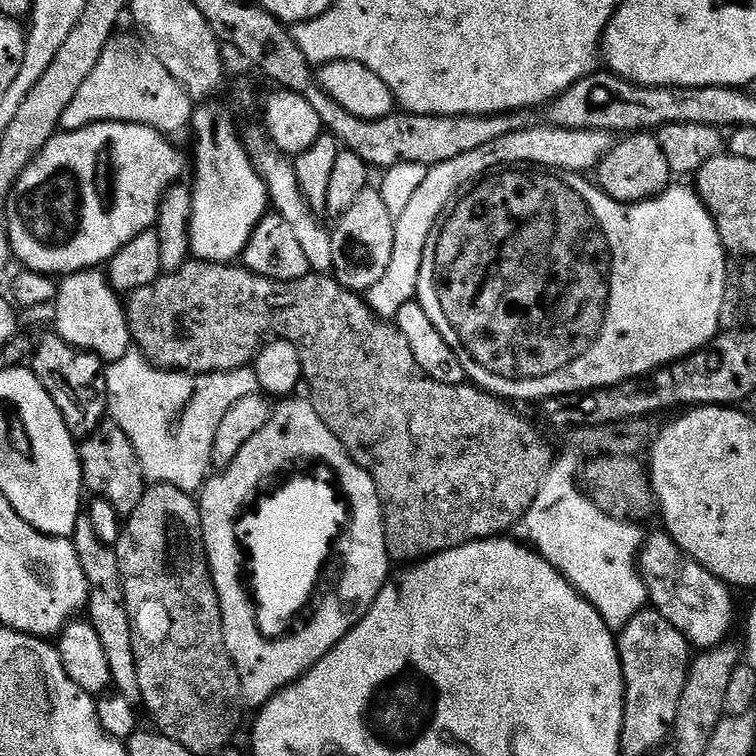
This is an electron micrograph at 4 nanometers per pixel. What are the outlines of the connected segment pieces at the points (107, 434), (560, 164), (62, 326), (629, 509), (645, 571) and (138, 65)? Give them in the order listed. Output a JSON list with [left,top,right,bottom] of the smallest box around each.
[[78,418,146,518],[366,127,614,321],[55,271,134,361],[582,456,657,525],[642,531,736,649],[60,34,194,134]]

